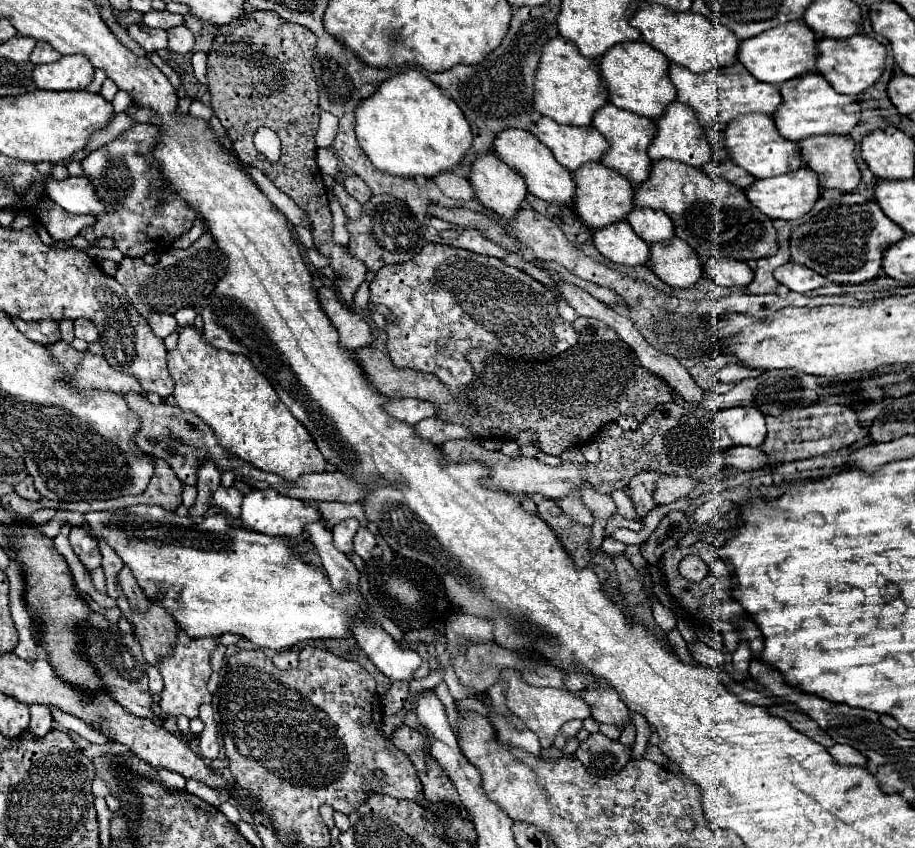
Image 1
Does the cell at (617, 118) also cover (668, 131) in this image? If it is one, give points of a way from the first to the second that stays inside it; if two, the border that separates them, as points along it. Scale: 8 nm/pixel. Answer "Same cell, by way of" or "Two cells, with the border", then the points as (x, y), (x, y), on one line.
Two cells, with the border (652, 162), (652, 159), (649, 157), (648, 154), (648, 148), (652, 145), (653, 139), (657, 136), (658, 133), (656, 122)

